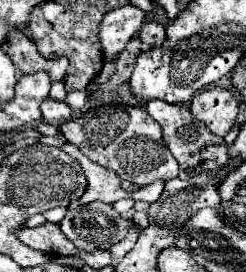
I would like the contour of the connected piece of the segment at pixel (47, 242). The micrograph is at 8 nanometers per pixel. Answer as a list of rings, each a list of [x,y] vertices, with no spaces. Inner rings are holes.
[[[51,222],[37,228],[23,228],[17,232],[17,238],[21,238],[23,244],[41,250],[49,256],[77,256],[77,252],[81,250],[69,238],[65,238],[59,224]]]

